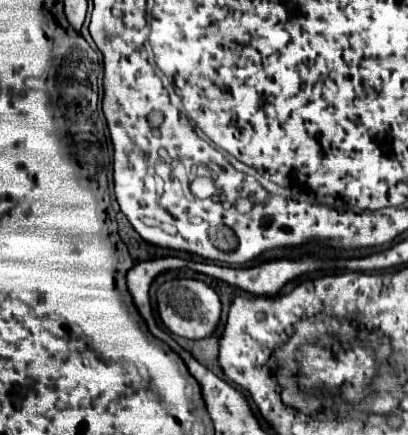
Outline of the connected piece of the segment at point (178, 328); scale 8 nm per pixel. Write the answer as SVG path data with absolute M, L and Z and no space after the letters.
M198 279L166 281L164 285L160 285L160 289L156 293L156 303L158 303L158 313L160 313L162 323L172 333L186 337L186 339L210 337L216 331L216 327L220 323L220 315L222 315L222 303L220 303L216 291Z

